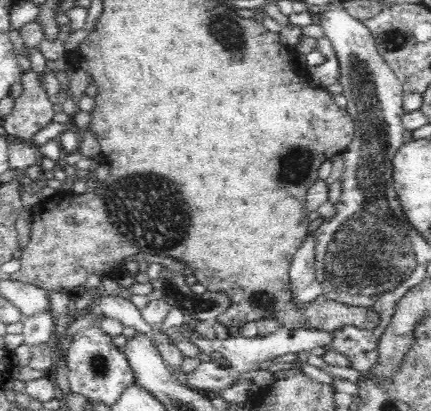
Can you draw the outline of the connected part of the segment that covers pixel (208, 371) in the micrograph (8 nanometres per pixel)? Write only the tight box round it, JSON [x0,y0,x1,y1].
[186,361,234,392]

